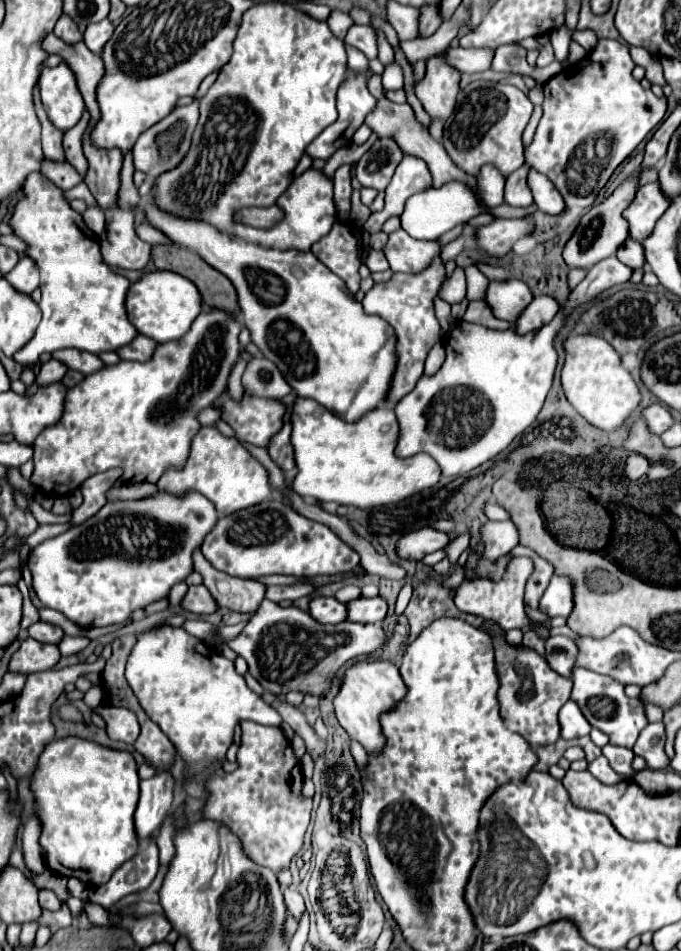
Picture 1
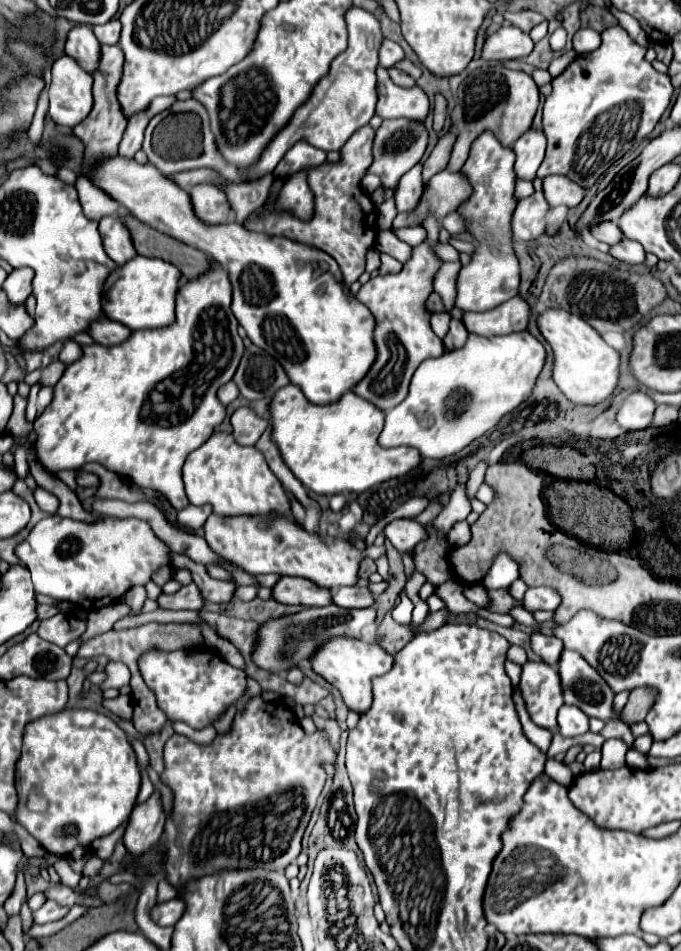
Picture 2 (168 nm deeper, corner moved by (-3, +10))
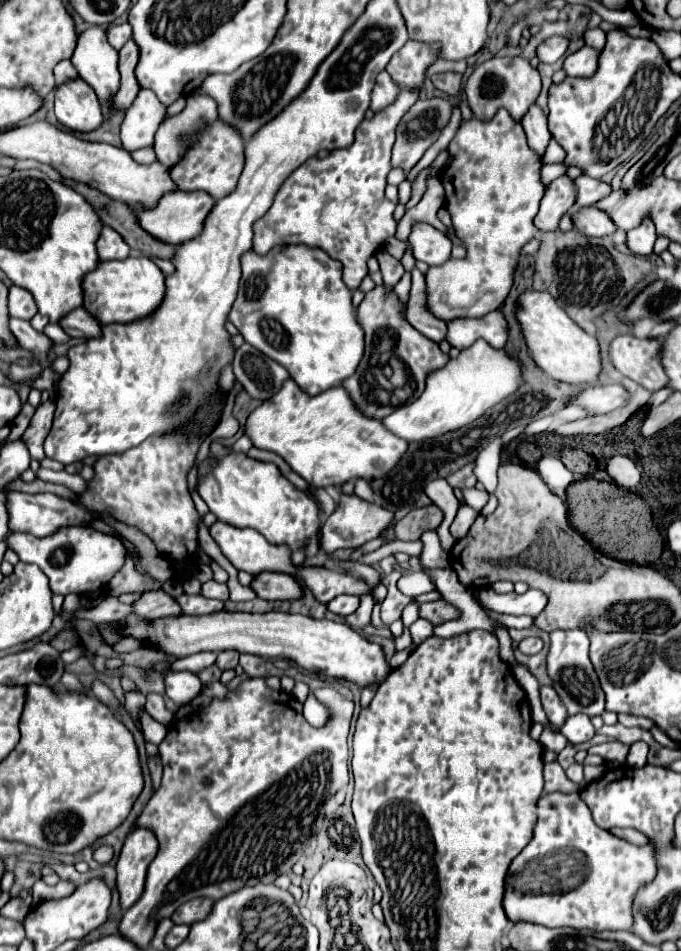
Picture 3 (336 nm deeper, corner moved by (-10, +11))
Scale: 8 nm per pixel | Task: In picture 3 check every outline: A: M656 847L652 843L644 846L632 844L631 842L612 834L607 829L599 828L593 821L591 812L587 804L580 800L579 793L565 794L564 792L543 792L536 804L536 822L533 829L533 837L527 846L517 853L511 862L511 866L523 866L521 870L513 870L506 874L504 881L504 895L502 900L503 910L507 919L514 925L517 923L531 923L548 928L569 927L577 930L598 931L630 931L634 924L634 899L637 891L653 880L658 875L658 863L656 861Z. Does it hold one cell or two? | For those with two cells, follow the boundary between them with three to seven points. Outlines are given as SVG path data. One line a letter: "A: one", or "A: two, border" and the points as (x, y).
A: one

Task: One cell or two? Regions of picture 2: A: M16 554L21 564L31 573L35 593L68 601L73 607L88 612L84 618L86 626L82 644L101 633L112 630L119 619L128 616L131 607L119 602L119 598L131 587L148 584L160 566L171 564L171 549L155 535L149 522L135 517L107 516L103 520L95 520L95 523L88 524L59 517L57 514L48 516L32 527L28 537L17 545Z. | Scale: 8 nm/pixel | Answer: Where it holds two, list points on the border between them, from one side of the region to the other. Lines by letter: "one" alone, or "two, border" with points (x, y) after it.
A: two, border (118, 602), (104, 605), (88, 613)

